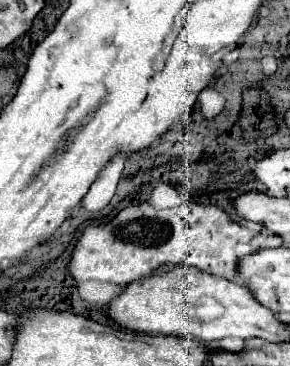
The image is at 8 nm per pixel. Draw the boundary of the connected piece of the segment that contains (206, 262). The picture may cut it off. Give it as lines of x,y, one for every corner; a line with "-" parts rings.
186,201
174,209
156,211
148,203
128,205
112,217
90,223
66,265
74,281
106,281
128,285
134,279
146,277
162,265
192,265
212,275
236,279
238,257
256,249
250,247
252,231
242,229
222,209
214,205
198,205

